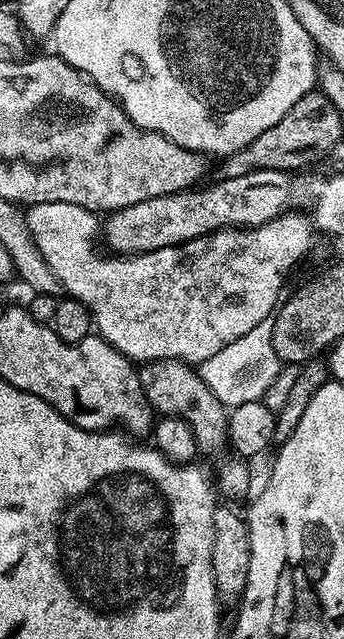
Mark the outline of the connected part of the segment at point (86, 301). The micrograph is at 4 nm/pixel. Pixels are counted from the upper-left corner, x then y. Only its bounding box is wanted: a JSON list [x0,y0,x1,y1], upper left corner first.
[27,201,314,365]

